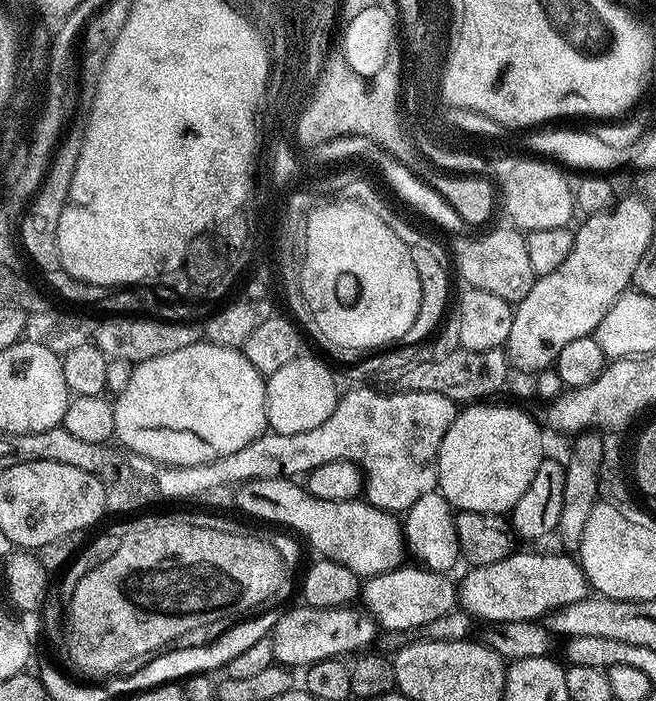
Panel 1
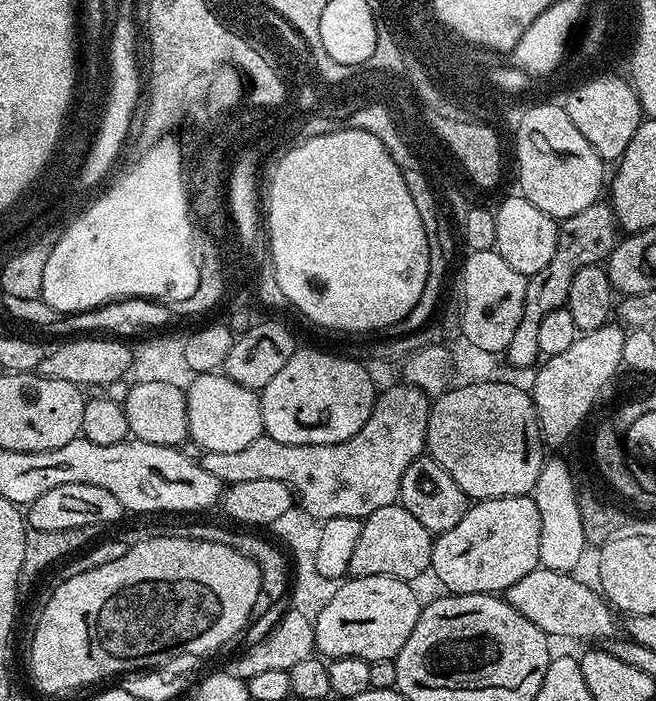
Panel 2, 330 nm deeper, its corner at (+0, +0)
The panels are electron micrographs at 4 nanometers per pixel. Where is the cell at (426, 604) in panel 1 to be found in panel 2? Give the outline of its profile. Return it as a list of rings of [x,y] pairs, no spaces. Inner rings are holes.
[[[537,566],[526,578],[518,578],[510,586],[506,599],[522,618],[530,618],[538,630],[550,638],[565,636],[568,640],[592,640],[588,642],[607,642],[617,635],[616,616],[611,604],[595,587],[575,580],[575,575]]]

